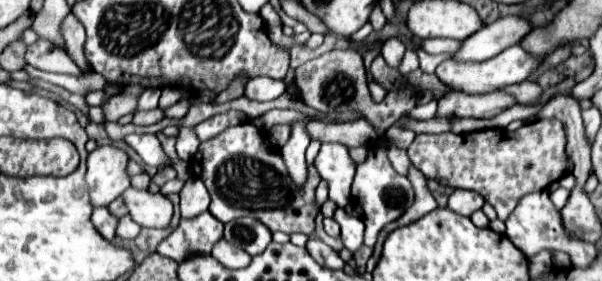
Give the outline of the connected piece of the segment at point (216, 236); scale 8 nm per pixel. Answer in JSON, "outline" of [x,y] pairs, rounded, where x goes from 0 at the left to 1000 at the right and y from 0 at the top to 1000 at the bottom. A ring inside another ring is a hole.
{"outline":[[[342,747],[322,776],[302,776],[296,811],[262,868],[262,904],[302,940],[312,911],[349,904],[352,875],[369,847],[372,797],[359,790]]]}

